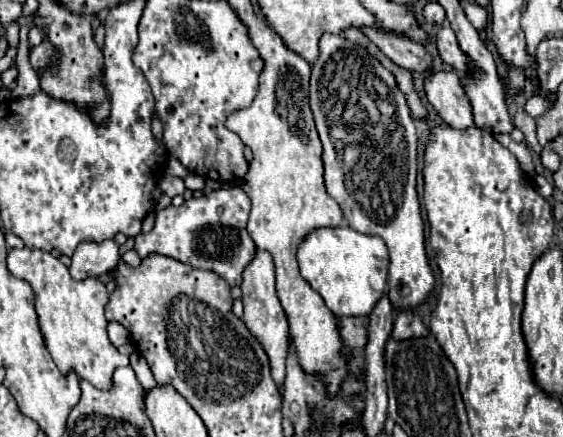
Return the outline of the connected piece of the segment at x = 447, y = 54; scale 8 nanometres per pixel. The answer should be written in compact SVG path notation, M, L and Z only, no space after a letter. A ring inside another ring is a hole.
M445 23L439 33L437 33L437 51L443 59L443 63L451 63L451 67L457 71L457 73L463 73L467 71L467 65L469 65L469 57L459 49L457 45L457 39L453 35L453 29Z

